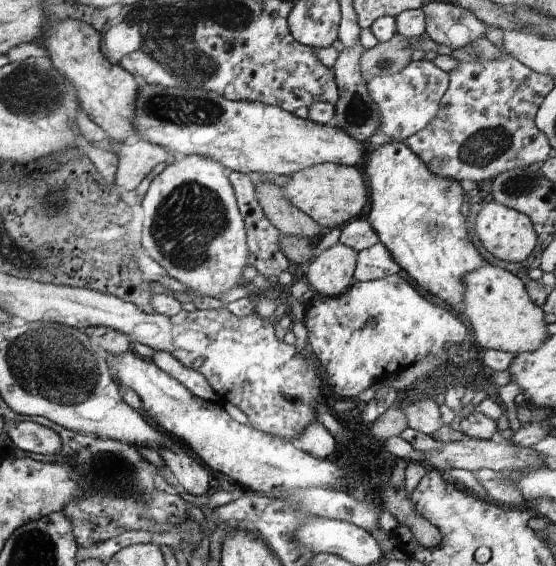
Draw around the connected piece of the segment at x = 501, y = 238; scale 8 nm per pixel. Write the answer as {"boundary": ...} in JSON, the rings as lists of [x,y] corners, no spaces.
{"boundary":[[[494,200],[479,210],[474,222],[474,232],[480,240],[480,244],[492,256],[498,260],[506,260],[506,262],[522,262],[528,258],[528,254],[536,246],[537,234],[534,234],[534,231],[532,220],[528,216],[510,207],[502,206],[502,203]]]}

